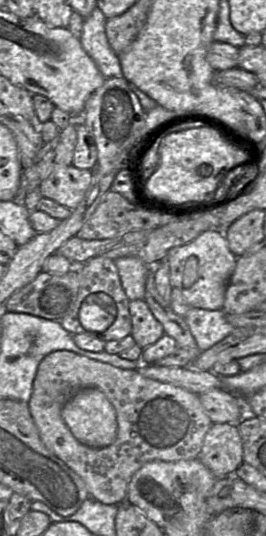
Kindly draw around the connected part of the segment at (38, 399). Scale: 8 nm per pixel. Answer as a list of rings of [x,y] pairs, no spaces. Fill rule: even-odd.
[[[67,350],[51,352],[42,359],[37,368],[28,405],[47,449],[83,479],[89,498],[107,505],[120,505],[126,501],[128,485],[133,475],[147,462],[198,459],[205,435],[213,424],[201,404],[199,395],[169,383],[143,377],[136,369],[121,369]],[[84,388],[100,389],[115,409],[117,436],[107,447],[93,448],[82,444],[62,418],[65,404]]]

